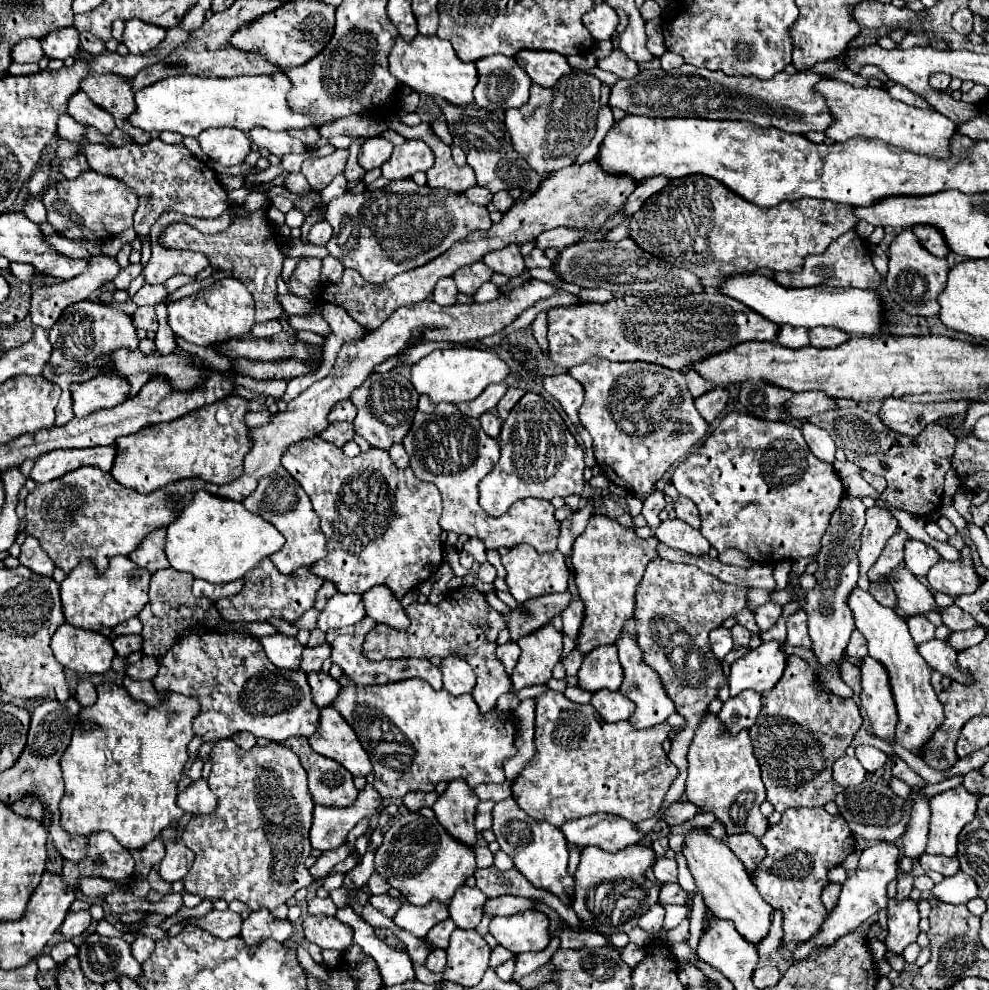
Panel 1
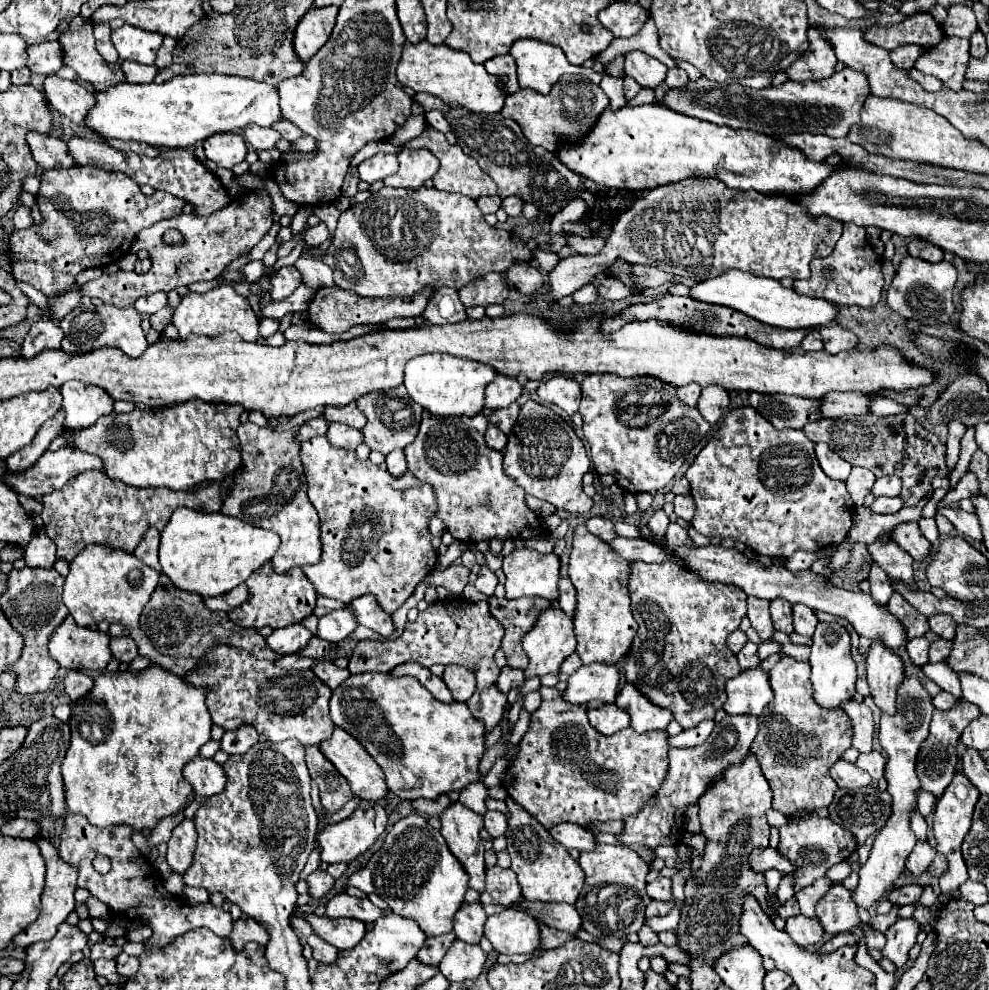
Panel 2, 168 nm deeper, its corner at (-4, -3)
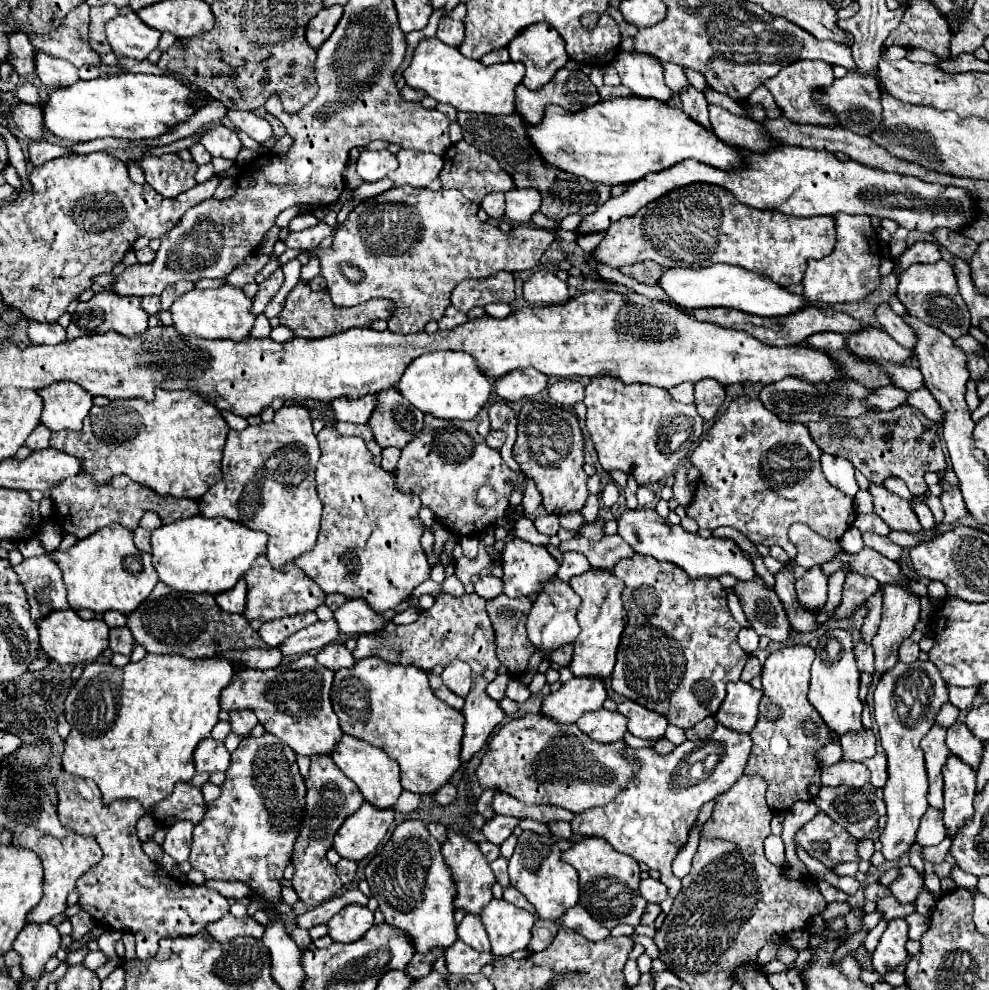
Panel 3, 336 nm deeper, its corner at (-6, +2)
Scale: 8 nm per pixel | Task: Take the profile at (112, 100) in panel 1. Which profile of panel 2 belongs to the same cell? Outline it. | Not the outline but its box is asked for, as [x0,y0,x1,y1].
[58,15,126,93]

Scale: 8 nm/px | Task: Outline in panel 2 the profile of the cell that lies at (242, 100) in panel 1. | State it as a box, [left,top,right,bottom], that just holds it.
[86,73,282,149]

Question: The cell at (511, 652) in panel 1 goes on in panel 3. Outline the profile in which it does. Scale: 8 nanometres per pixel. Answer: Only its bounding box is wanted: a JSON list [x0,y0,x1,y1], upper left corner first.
[486,674,508,700]

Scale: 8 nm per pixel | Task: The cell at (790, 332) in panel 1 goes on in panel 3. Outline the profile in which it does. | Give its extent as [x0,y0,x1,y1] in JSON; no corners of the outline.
[808,332,846,352]

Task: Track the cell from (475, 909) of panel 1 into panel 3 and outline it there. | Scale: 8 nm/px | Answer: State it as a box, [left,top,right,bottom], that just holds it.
[458,916,490,952]

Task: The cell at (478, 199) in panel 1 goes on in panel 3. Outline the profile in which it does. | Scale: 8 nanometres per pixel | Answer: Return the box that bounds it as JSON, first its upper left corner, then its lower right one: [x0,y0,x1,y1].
[482,192,504,220]

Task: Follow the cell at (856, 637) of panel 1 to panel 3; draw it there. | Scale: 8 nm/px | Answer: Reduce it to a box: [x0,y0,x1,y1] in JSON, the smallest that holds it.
[854,642,874,674]

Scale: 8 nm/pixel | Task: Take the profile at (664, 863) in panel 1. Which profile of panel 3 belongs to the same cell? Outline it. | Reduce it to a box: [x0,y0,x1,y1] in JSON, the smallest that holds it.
[640,878,666,904]

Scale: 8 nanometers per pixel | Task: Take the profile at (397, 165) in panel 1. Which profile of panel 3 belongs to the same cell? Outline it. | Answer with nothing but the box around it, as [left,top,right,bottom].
[388,150,442,188]

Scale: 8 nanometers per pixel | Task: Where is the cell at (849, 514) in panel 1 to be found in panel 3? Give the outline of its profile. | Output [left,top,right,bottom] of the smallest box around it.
[808,628,862,738]

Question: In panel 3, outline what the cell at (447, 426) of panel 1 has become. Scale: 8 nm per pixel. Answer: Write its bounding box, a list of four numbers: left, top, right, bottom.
[394,408,524,536]

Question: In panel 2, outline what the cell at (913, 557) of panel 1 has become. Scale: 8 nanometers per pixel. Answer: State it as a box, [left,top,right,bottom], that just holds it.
[894,521,932,561]

